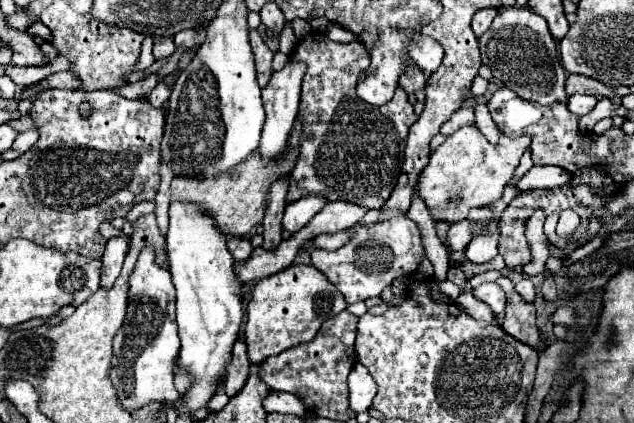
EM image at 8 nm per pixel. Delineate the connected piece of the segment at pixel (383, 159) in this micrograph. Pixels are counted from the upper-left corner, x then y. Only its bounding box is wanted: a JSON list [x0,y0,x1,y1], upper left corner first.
[287,34,415,208]

